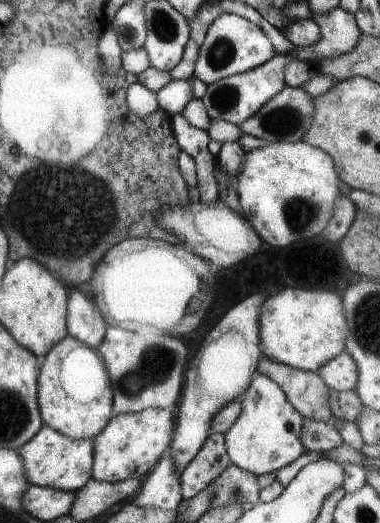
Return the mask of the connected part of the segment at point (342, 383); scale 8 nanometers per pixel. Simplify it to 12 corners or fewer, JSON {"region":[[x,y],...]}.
{"region":[[346,350],[317,372],[331,390],[355,391],[357,364]]}

